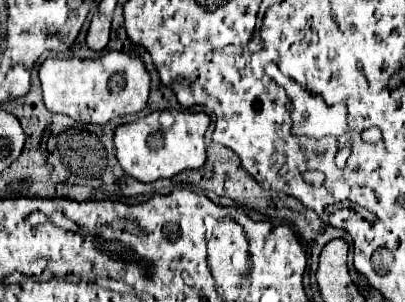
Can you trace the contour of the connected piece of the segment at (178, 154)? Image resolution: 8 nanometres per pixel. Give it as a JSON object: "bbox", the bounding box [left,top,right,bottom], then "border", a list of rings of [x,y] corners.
{"bbox":[115,113,211,183],"border":[[[151,113],[143,119],[137,119],[133,123],[119,125],[115,129],[115,155],[121,165],[121,169],[141,181],[141,183],[153,183],[157,179],[171,179],[173,175],[187,171],[187,169],[199,169],[206,161],[206,145],[203,137],[209,127],[211,119],[205,113],[175,113],[175,123],[171,129],[163,129],[159,125],[159,113]]]}

